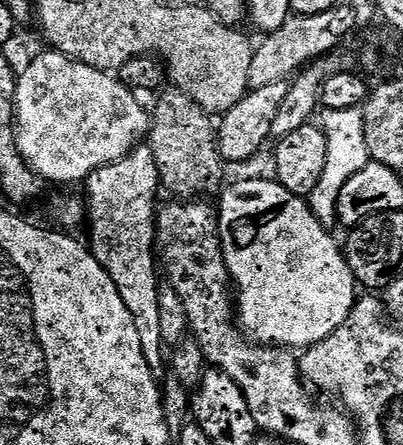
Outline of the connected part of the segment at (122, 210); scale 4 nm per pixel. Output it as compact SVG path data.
M137 146L118 162L97 168L86 181L86 229L92 235L90 251L108 274L114 278L126 308L138 326L138 339L142 342L142 354L154 373L166 368L166 345L162 338L159 292L162 276L158 271L158 237L156 195L162 192L158 162L151 146Z

